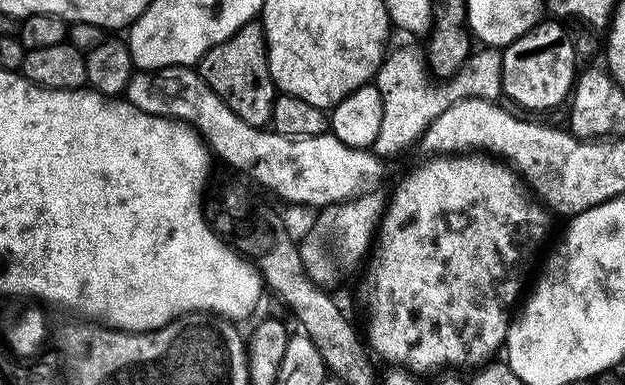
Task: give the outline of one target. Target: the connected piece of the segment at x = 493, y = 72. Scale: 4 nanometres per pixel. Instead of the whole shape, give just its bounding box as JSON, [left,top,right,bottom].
[374,45,503,155]

